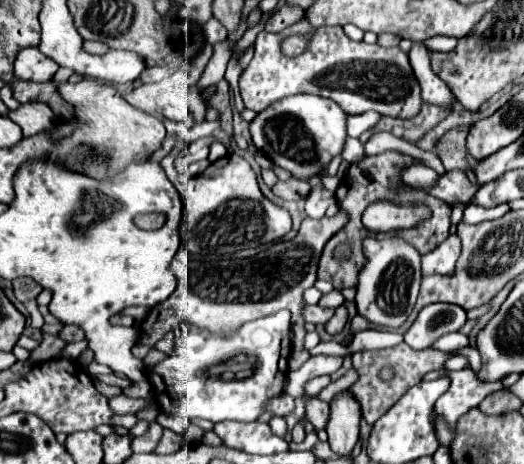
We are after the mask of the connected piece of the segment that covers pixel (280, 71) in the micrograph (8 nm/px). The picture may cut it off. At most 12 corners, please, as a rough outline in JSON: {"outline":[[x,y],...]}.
{"outline":[[258,34],[240,76],[246,108],[292,94],[414,118],[424,100],[404,50],[314,34],[286,58],[278,34]]}

